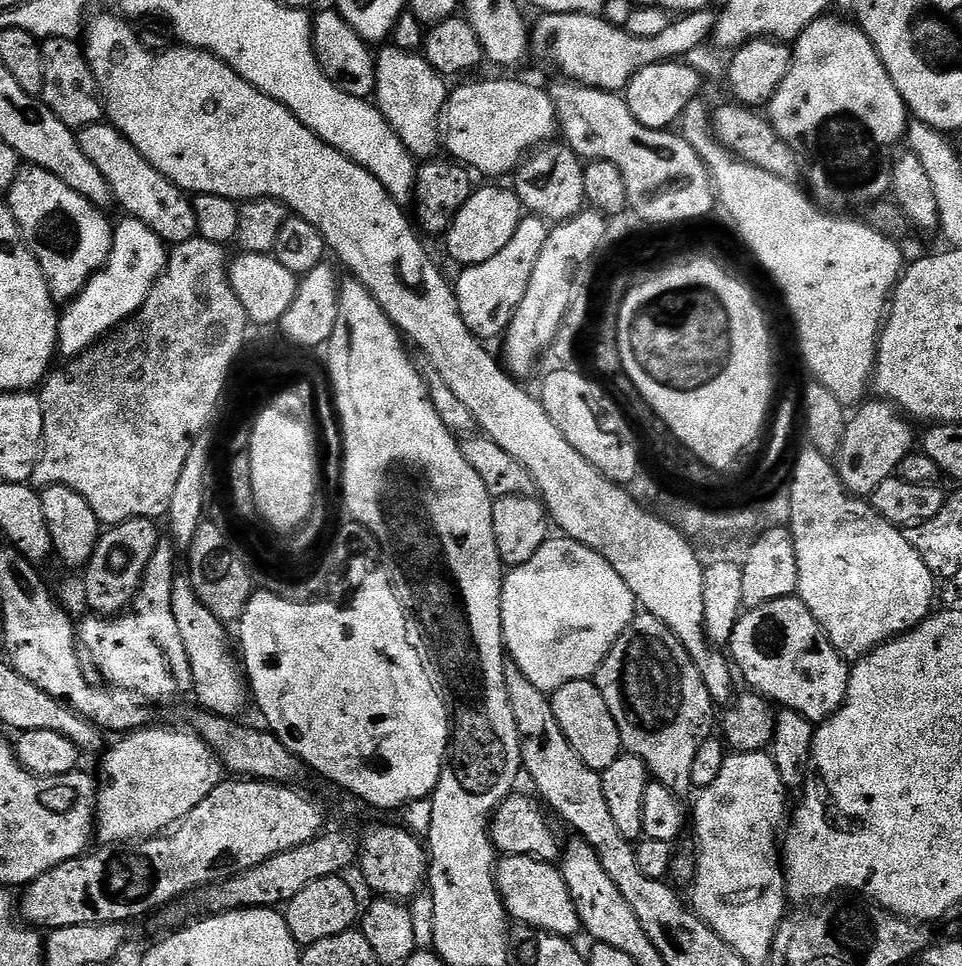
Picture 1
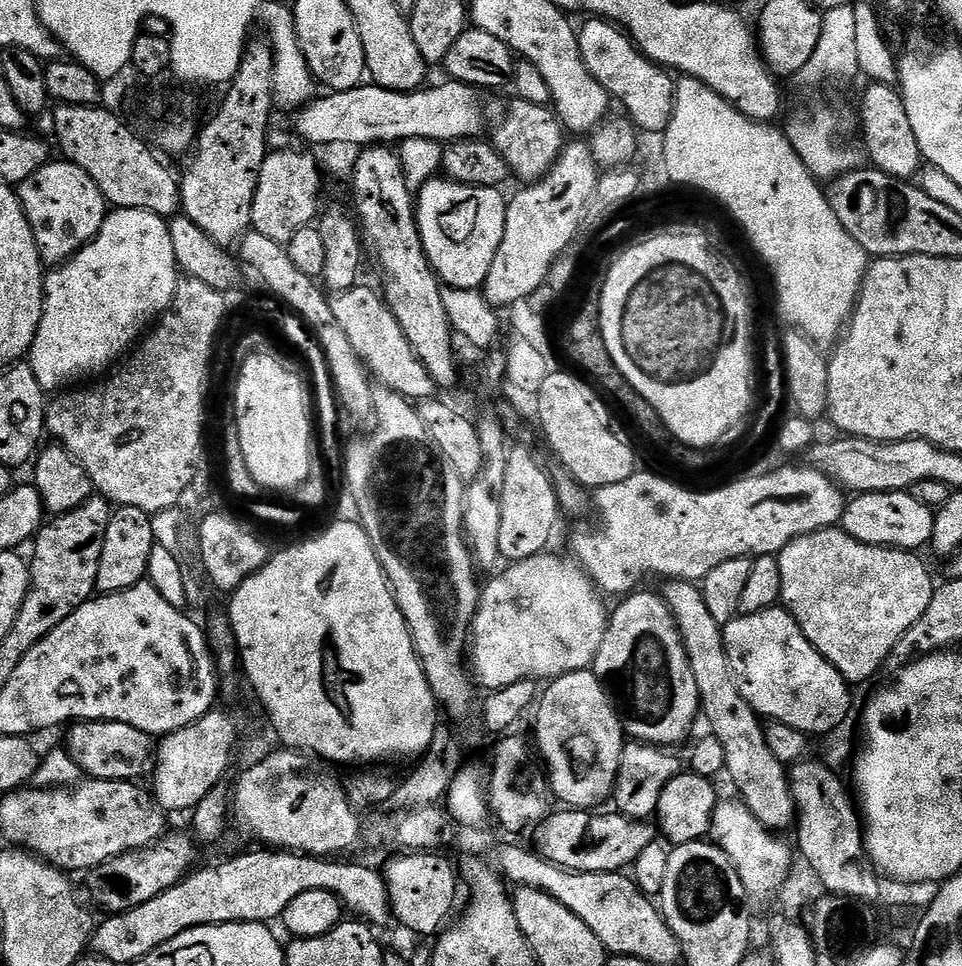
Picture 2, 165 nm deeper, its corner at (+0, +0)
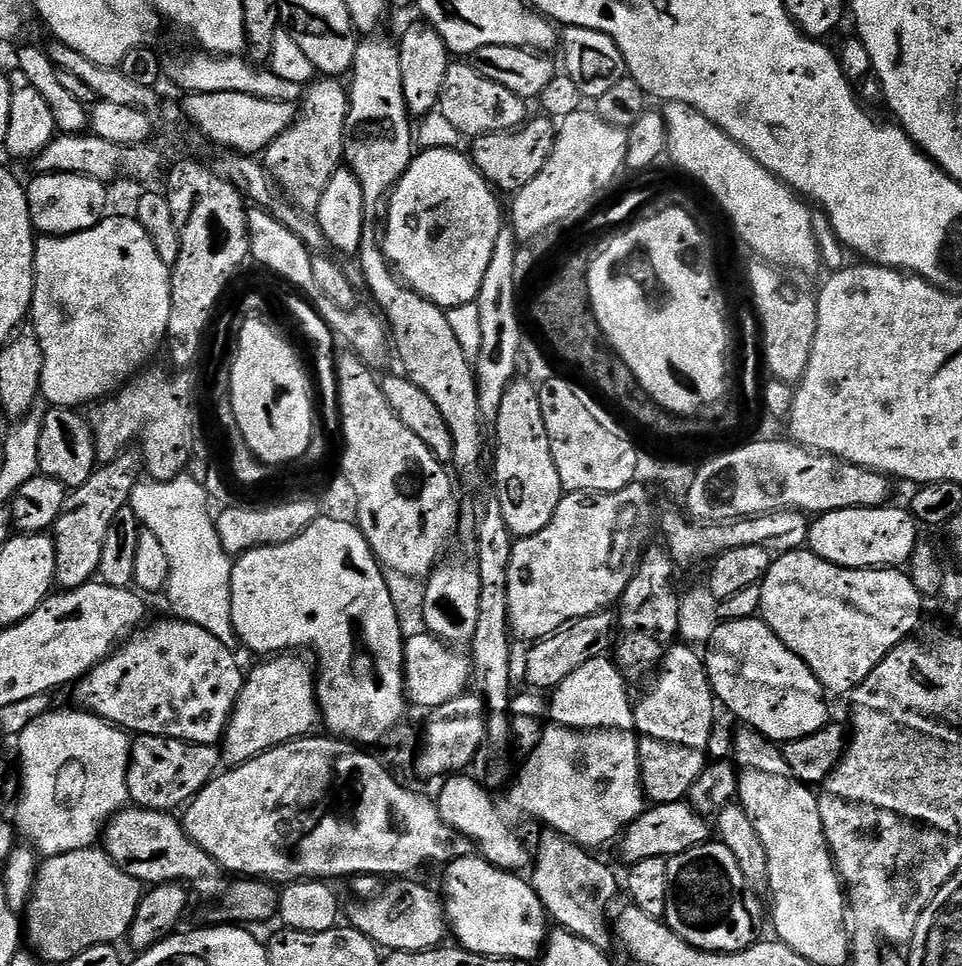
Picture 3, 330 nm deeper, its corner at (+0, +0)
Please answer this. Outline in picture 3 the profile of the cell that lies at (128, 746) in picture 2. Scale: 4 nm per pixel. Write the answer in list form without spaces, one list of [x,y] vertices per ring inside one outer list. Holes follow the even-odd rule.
[[[140,734],[132,740],[128,795],[138,808],[159,812],[180,810],[214,779],[221,768],[222,752],[217,745],[191,744],[178,738]]]

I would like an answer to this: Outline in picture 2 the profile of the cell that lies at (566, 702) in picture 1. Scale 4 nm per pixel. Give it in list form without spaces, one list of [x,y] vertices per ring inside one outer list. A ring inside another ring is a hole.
[[[591,670],[557,676],[539,693],[536,712],[538,756],[548,763],[548,780],[561,805],[572,810],[596,810],[616,790],[618,762],[626,743],[620,716],[602,682]]]

